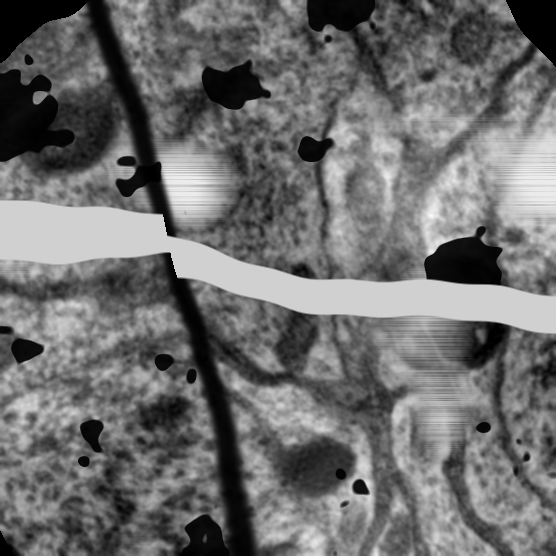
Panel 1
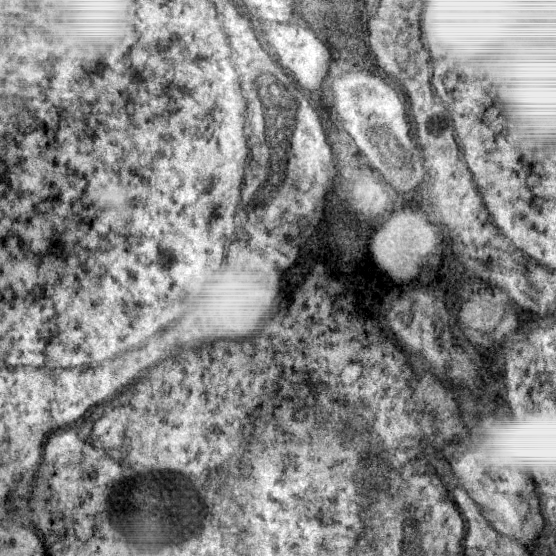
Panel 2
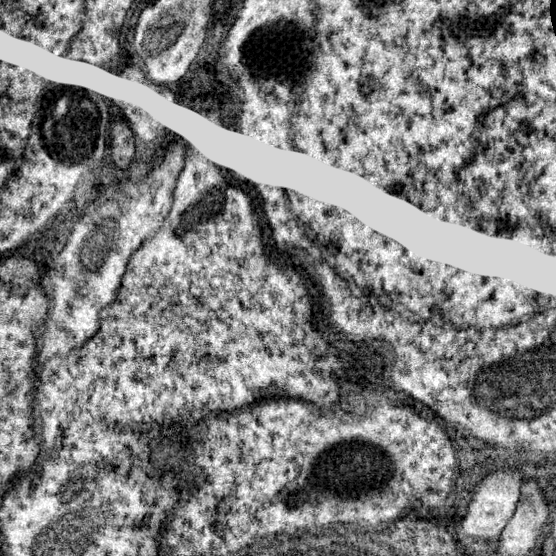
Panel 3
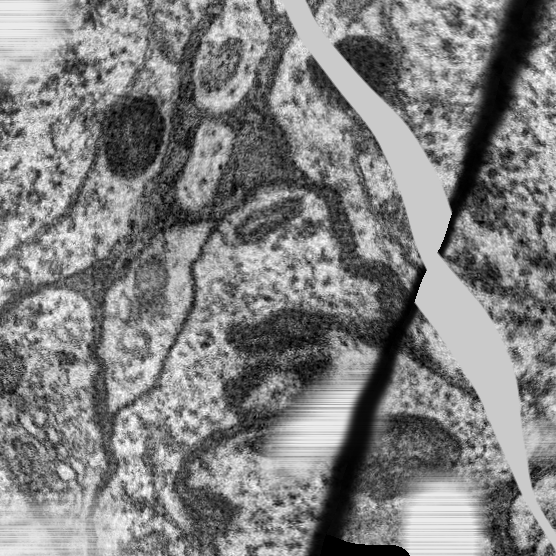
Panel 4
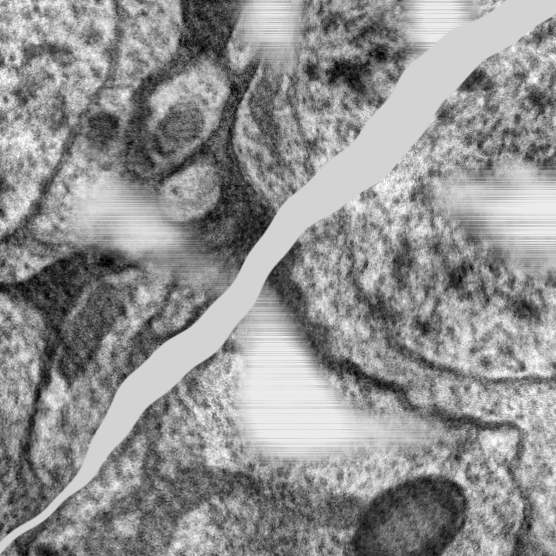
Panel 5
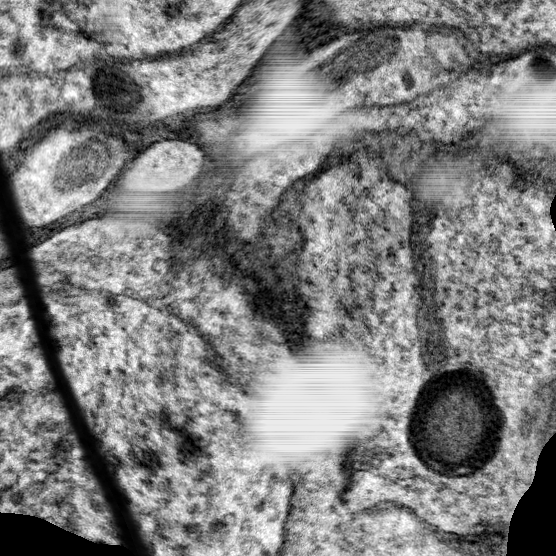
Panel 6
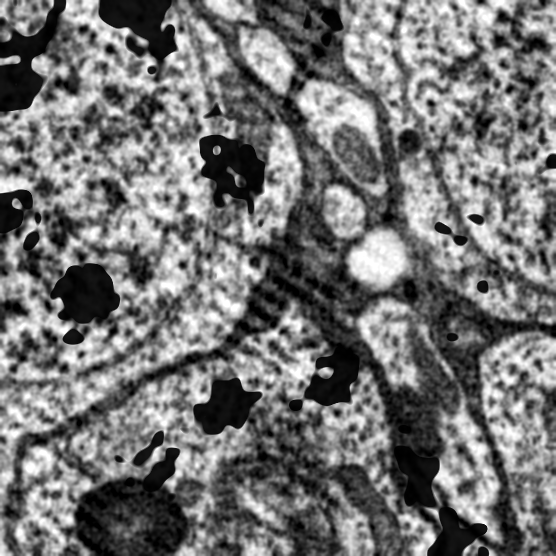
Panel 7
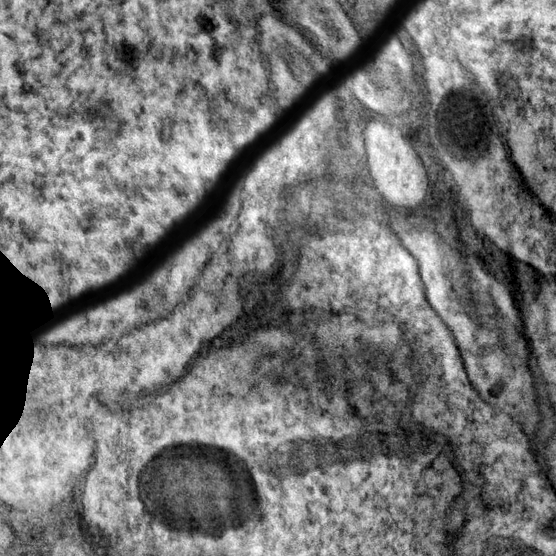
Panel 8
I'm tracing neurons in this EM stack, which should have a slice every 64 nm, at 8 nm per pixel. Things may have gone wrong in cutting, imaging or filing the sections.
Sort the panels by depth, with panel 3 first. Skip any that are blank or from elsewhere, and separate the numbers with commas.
3, 1, 4, 8, 6, 5, 7, 2

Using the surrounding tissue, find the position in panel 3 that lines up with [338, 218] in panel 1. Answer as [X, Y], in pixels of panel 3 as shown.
[124, 244]

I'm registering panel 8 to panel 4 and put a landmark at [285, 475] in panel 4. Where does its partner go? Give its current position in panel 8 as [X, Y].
[367, 478]

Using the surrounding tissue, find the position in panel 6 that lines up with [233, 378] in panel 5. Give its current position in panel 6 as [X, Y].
[327, 207]

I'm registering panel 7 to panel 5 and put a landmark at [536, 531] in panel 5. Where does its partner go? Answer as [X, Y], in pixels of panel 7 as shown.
[3, 554]

